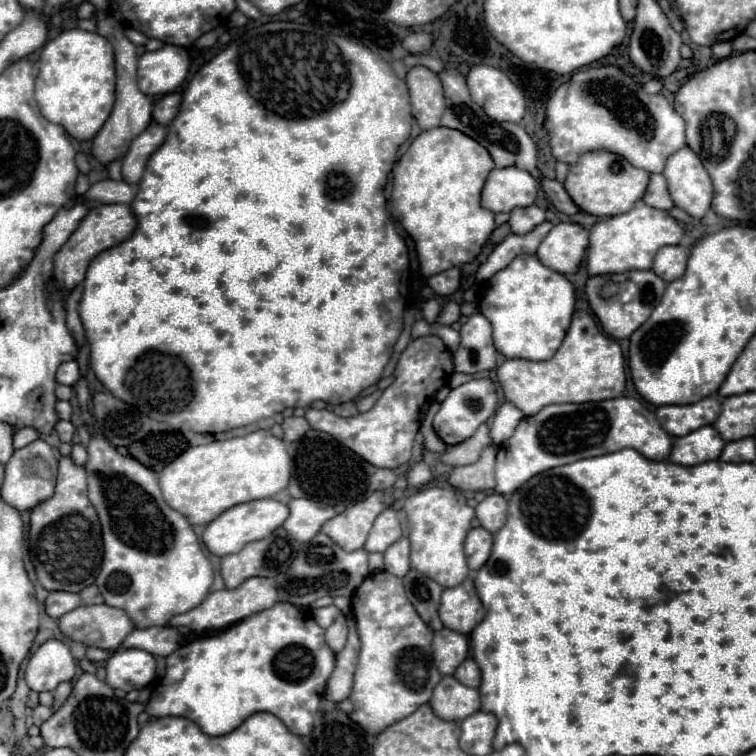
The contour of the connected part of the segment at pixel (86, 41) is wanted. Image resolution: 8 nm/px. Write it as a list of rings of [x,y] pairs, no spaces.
[[[79,28],[63,30],[57,38],[49,40],[39,58],[35,100],[49,122],[63,126],[77,140],[91,140],[105,124],[115,102],[115,64],[111,42],[97,32]]]

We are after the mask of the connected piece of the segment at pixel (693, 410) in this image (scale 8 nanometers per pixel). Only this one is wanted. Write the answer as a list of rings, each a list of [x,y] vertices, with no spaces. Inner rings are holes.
[[[707,396],[695,404],[687,406],[661,406],[657,408],[657,420],[665,426],[671,436],[685,436],[701,426],[713,424],[721,412],[721,402],[713,396]]]

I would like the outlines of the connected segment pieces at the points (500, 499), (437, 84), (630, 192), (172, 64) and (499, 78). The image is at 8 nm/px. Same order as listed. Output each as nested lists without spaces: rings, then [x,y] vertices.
[[[489,494],[483,502],[477,504],[475,514],[477,514],[479,524],[485,530],[489,530],[491,534],[495,534],[505,524],[505,518],[507,518],[507,500],[505,500],[505,496]]]
[[[415,66],[409,70],[405,80],[411,94],[413,116],[417,118],[421,130],[431,130],[439,126],[441,114],[445,110],[445,96],[439,76],[425,66]]]
[[[587,152],[577,164],[569,168],[565,178],[565,190],[573,198],[573,202],[587,214],[593,216],[615,216],[629,212],[637,200],[643,198],[645,188],[649,184],[649,172],[631,166],[625,158],[613,152]]]
[[[163,46],[139,58],[139,90],[147,96],[163,96],[181,88],[189,70],[189,52],[183,46]]]
[[[473,66],[467,74],[467,86],[477,102],[495,122],[521,122],[525,116],[525,96],[505,72],[493,66]]]

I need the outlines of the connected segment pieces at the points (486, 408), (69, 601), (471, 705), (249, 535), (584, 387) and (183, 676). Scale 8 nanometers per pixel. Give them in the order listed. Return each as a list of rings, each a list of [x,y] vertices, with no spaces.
[[[471,378],[469,382],[457,386],[457,388],[451,388],[449,396],[441,402],[441,408],[433,418],[433,430],[445,444],[465,442],[475,434],[479,424],[487,422],[495,414],[497,404],[499,404],[499,394],[497,394],[497,386],[491,380],[489,378]]]
[[[51,592],[45,600],[45,612],[51,618],[61,618],[63,614],[67,614],[79,606],[81,606],[79,594],[69,594],[69,592]]]
[[[443,676],[433,690],[429,704],[439,718],[461,722],[481,708],[481,698],[475,688],[463,686],[453,676]]]
[[[263,498],[263,500],[237,504],[237,506],[229,508],[229,510],[225,510],[221,516],[217,516],[213,522],[209,522],[201,538],[203,538],[203,544],[207,546],[207,550],[211,554],[215,554],[215,556],[235,554],[245,544],[249,544],[253,540],[267,538],[273,530],[277,530],[285,522],[287,516],[289,516],[287,506],[283,502],[279,502],[279,500],[275,500],[275,498]]]
[[[577,310],[573,314],[567,336],[551,360],[531,362],[531,360],[505,360],[497,368],[497,380],[505,398],[515,404],[525,416],[537,414],[543,406],[561,402],[601,402],[609,398],[619,398],[625,390],[625,360],[619,344],[605,336],[593,314]]]
[[[277,602],[273,608],[253,614],[215,636],[193,640],[175,650],[167,658],[167,672],[157,688],[157,694],[153,694],[147,702],[145,712],[157,718],[189,718],[209,736],[221,736],[235,730],[255,712],[271,712],[285,722],[289,732],[307,736],[313,730],[313,720],[333,668],[335,654],[329,646],[325,646],[325,630],[305,610],[289,602]]]

